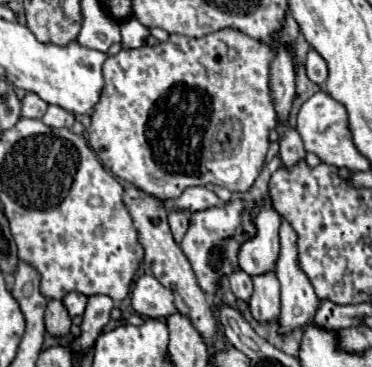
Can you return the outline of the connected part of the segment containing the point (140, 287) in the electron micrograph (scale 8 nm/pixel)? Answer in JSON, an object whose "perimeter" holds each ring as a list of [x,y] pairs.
{"perimeter":[[[144,274],[136,280],[132,290],[132,306],[140,316],[150,318],[166,318],[176,312],[172,302],[172,290],[164,288],[150,274]]]}

